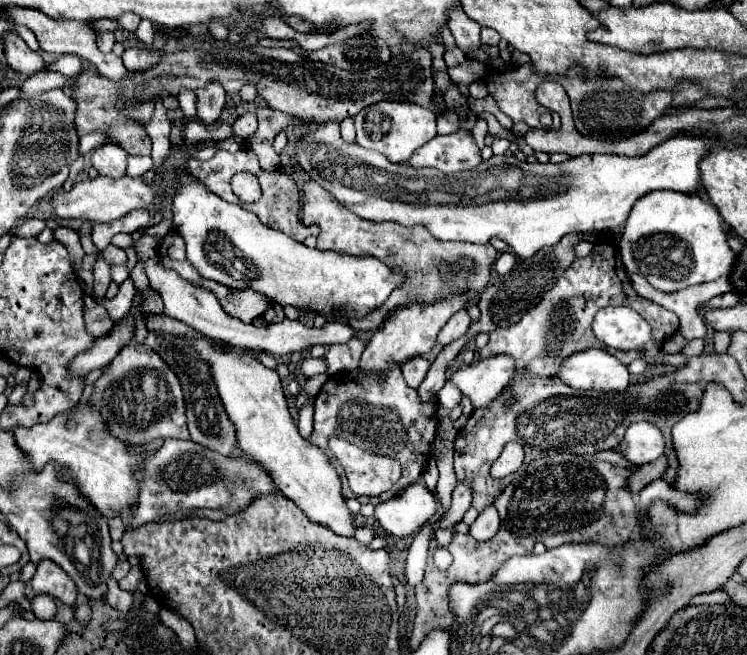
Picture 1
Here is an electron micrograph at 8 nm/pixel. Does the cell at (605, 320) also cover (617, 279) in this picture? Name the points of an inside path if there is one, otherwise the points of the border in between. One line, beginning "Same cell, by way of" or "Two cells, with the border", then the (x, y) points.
Two cells, with the border (604, 348), (603, 344), (596, 338), (591, 327), (598, 310), (605, 307), (625, 306), (637, 312)

